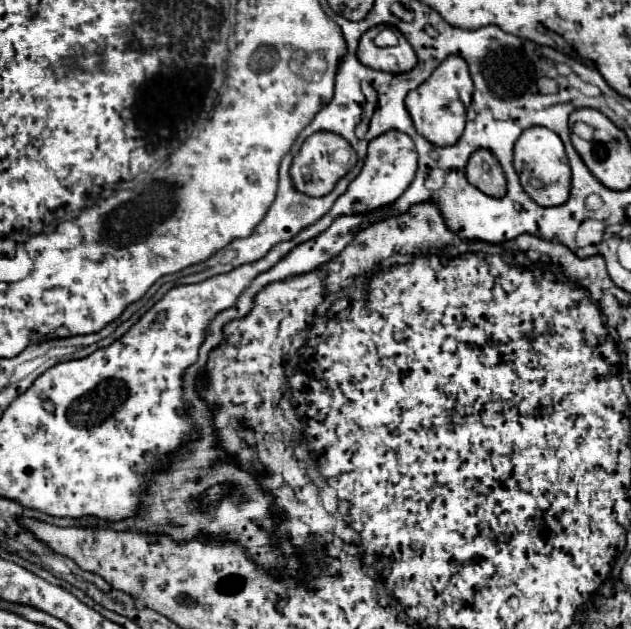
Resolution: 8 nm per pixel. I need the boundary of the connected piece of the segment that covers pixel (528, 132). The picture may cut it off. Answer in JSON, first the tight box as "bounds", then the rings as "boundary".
{"bounds":[515,127,571,207],"boundary":[[[529,127],[521,133],[515,143],[515,171],[521,179],[525,193],[541,207],[563,205],[569,199],[571,189],[571,169],[569,159],[565,155],[565,147],[561,139],[547,127]]]}

